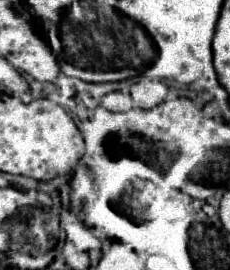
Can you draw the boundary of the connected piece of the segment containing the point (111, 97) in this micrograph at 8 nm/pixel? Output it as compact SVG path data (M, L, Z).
M112 90L112 92L108 92L108 94L102 96L102 106L110 108L110 110L128 110L128 108L132 108L130 92Z

